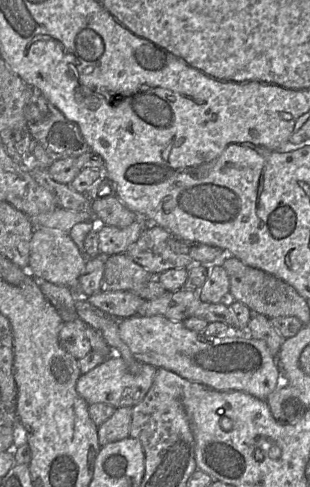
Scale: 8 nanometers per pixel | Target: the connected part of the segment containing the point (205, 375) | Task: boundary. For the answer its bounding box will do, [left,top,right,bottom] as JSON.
[118,314,282,400]

